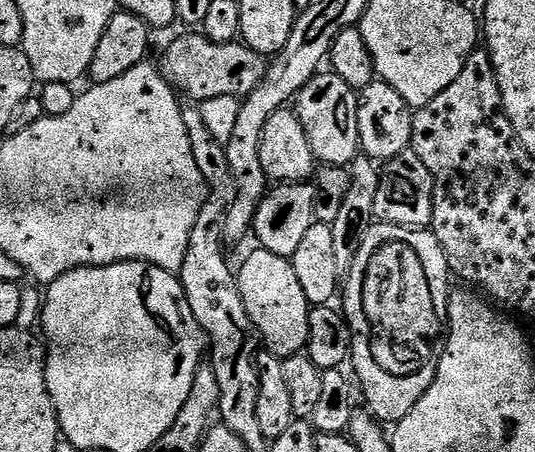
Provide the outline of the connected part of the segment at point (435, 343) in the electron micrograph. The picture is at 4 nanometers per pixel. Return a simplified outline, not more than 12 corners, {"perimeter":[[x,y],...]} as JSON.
{"perimeter":[[372,225],[341,287],[366,410],[401,422],[445,350],[447,258]]}

